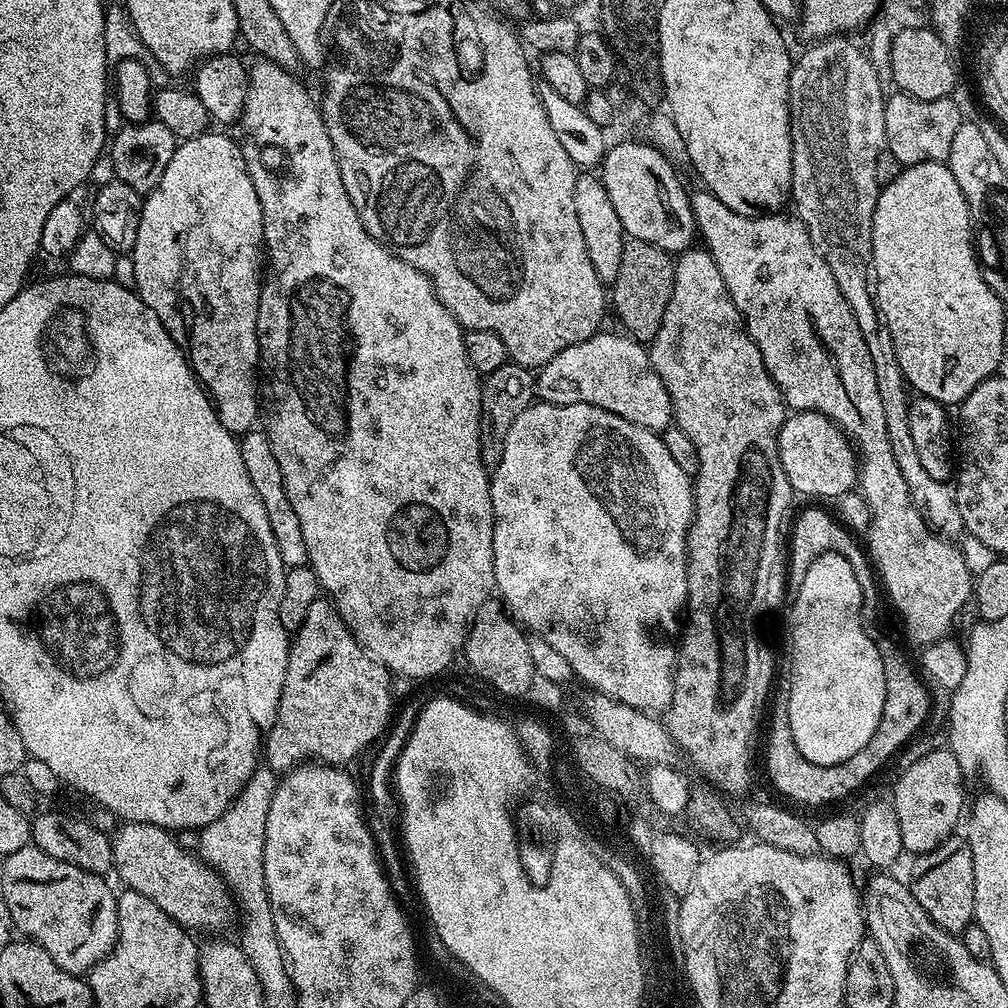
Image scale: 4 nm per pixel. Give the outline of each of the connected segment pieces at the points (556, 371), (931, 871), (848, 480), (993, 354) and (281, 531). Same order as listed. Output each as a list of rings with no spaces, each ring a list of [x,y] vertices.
[[[601,330],[586,338],[586,342],[566,346],[566,350],[554,354],[535,373],[535,395],[545,404],[598,406],[610,410],[610,414],[618,414],[618,418],[626,418],[626,422],[663,433],[673,423],[670,394],[666,394],[662,378],[652,369],[648,348],[639,340],[616,332]]]
[[[949,838],[934,850],[915,857],[910,887],[918,906],[926,910],[930,919],[942,930],[953,934],[964,933],[973,923],[974,910],[974,858],[967,839]]]
[[[793,411],[780,431],[778,454],[793,493],[839,498],[857,487],[858,453],[853,441],[843,428],[822,414]]]
[[[926,162],[925,164],[907,165],[894,178],[894,182],[883,185],[880,197],[874,206],[874,222],[872,223],[872,267],[871,275],[874,277],[874,295],[876,308],[880,311],[880,317],[886,322],[890,335],[894,340],[894,351],[898,356],[898,363],[902,368],[902,374],[907,380],[907,386],[913,393],[926,399],[937,400],[945,406],[959,406],[977,386],[997,371],[1000,359],[1006,353],[1003,344],[1003,332],[1006,329],[1004,323],[1005,301],[999,300],[994,290],[986,282],[976,254],[974,243],[974,229],[972,215],[968,209],[966,198],[962,194],[962,186],[954,182],[954,174],[948,169],[947,163]]]
[[[253,430],[243,433],[239,442],[246,474],[250,474],[250,482],[254,482],[254,490],[258,490],[262,506],[266,506],[266,514],[270,518],[270,531],[274,534],[274,546],[278,546],[278,558],[282,558],[285,569],[305,567],[308,564],[308,555],[306,542],[302,538],[302,526],[298,522],[298,514],[294,514],[294,506],[290,506],[290,498],[286,498],[282,466],[278,466],[278,458],[274,458],[274,450],[270,446],[268,436],[263,430]]]

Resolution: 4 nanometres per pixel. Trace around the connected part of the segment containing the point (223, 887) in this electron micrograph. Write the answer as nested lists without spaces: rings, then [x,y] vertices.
[[[124,822],[119,826],[116,836],[114,832],[111,837],[112,862],[125,889],[146,894],[154,906],[166,910],[174,922],[189,930],[201,928],[212,932],[208,934],[220,934],[223,928],[231,926],[235,916],[237,919],[238,912],[223,876],[199,855],[184,849],[169,829],[142,822]]]

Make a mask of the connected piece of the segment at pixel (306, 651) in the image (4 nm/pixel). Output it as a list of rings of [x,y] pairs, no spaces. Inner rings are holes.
[[[316,599],[309,606],[306,618],[300,623],[300,627],[295,629],[290,640],[286,678],[276,720],[272,727],[267,729],[266,739],[262,744],[267,767],[283,774],[305,762],[348,766],[363,748],[370,747],[372,743],[375,745],[385,735],[394,716],[393,681],[388,669],[383,668],[354,639],[352,631],[340,617],[340,612],[331,599]]]

